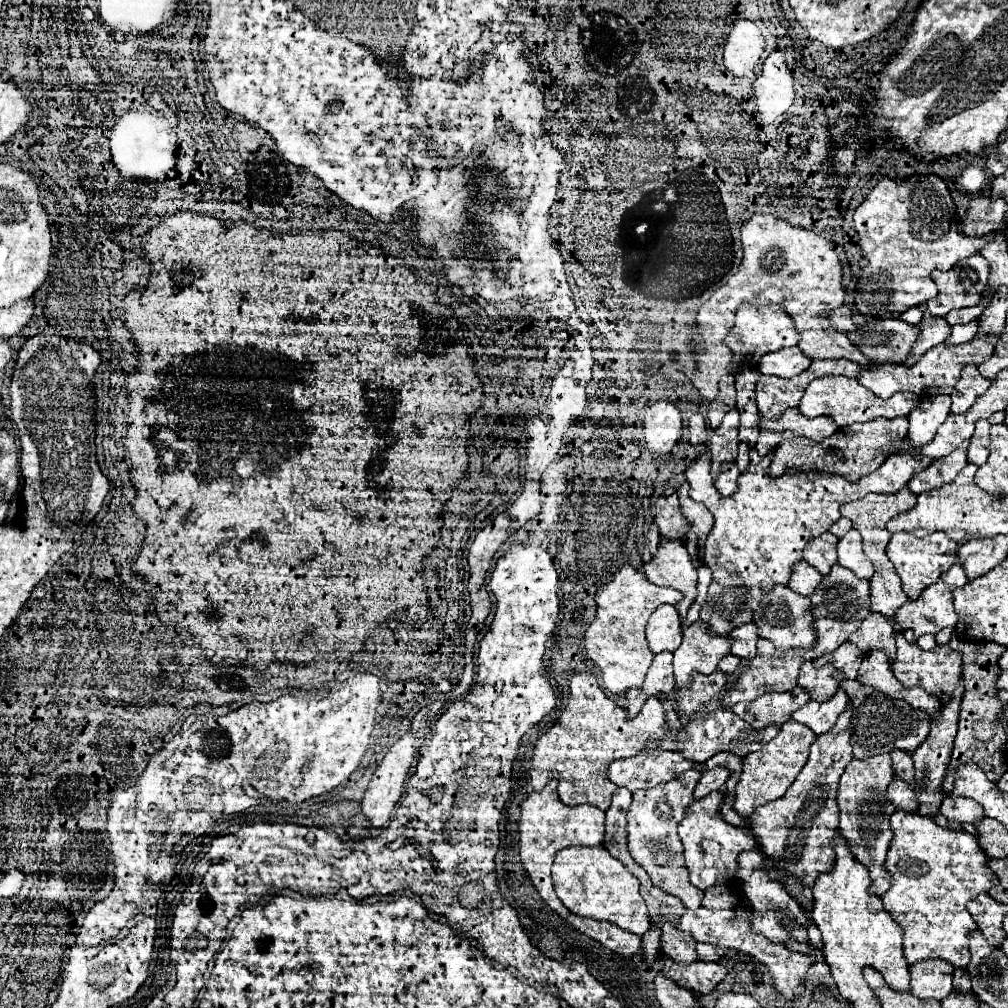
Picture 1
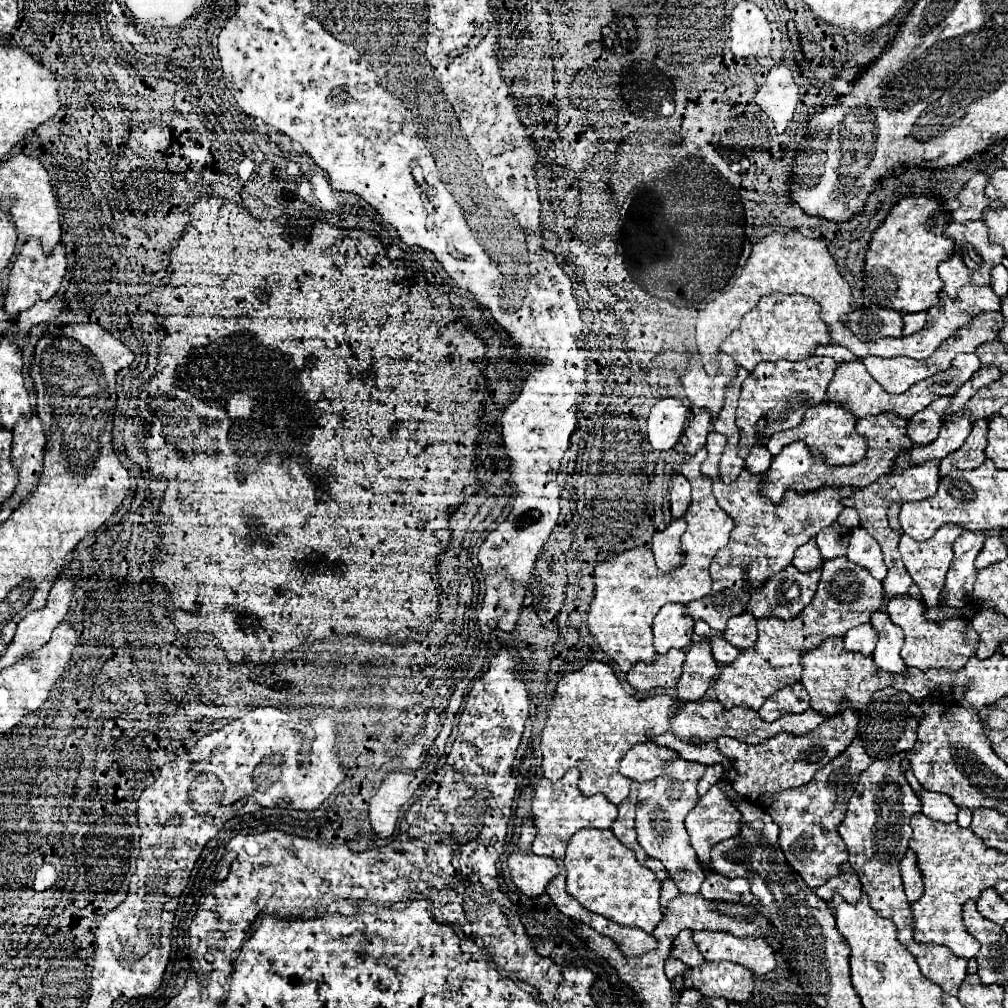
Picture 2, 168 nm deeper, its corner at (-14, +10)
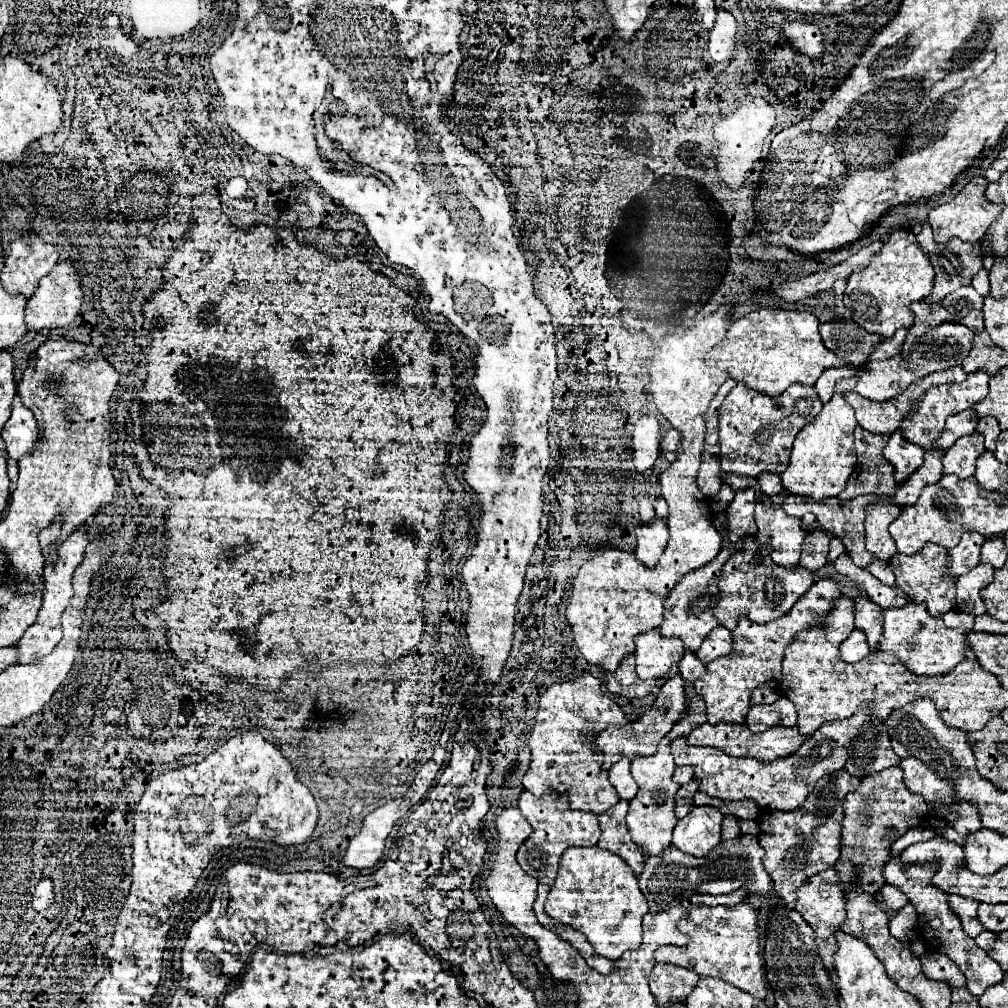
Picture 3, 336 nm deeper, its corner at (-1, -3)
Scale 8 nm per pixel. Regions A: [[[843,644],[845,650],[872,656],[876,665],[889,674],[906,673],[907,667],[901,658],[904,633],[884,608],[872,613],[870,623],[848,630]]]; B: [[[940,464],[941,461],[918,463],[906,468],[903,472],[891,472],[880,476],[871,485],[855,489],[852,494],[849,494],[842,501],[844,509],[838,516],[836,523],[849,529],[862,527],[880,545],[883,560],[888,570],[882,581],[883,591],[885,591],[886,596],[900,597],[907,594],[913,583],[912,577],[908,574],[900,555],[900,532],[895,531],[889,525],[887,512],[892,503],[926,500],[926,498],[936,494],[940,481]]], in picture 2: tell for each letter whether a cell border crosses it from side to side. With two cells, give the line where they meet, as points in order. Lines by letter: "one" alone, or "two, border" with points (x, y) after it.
A: two, border (871, 622), (871, 625), (876, 630), (876, 642), (871, 655)
B: two, border (844, 507), (852, 507), (857, 512), (860, 526)

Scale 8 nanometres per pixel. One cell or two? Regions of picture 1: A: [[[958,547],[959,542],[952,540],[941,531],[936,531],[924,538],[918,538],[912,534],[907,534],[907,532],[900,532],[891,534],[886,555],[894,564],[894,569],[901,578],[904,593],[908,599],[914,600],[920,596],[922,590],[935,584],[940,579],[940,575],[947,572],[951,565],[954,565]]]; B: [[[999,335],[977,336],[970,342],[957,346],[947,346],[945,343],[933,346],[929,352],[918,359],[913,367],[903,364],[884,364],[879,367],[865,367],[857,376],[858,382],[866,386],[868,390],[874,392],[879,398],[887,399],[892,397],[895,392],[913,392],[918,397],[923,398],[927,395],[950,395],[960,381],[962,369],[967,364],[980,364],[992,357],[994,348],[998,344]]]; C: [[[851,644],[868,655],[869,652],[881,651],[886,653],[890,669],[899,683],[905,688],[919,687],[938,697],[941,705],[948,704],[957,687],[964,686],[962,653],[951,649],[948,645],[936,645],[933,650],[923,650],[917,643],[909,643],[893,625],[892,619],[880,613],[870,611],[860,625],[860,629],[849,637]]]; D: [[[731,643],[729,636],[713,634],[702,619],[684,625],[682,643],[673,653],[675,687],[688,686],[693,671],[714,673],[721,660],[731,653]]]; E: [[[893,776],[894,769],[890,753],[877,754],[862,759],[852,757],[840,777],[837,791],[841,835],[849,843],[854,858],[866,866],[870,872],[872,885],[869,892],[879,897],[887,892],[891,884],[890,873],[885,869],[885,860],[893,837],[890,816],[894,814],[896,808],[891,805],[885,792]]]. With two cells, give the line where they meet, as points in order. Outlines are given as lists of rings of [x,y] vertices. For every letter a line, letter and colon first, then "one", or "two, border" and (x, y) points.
A: one
B: one
C: two, border (899, 631), (894, 641), (895, 652), (892, 669)
D: one
E: one

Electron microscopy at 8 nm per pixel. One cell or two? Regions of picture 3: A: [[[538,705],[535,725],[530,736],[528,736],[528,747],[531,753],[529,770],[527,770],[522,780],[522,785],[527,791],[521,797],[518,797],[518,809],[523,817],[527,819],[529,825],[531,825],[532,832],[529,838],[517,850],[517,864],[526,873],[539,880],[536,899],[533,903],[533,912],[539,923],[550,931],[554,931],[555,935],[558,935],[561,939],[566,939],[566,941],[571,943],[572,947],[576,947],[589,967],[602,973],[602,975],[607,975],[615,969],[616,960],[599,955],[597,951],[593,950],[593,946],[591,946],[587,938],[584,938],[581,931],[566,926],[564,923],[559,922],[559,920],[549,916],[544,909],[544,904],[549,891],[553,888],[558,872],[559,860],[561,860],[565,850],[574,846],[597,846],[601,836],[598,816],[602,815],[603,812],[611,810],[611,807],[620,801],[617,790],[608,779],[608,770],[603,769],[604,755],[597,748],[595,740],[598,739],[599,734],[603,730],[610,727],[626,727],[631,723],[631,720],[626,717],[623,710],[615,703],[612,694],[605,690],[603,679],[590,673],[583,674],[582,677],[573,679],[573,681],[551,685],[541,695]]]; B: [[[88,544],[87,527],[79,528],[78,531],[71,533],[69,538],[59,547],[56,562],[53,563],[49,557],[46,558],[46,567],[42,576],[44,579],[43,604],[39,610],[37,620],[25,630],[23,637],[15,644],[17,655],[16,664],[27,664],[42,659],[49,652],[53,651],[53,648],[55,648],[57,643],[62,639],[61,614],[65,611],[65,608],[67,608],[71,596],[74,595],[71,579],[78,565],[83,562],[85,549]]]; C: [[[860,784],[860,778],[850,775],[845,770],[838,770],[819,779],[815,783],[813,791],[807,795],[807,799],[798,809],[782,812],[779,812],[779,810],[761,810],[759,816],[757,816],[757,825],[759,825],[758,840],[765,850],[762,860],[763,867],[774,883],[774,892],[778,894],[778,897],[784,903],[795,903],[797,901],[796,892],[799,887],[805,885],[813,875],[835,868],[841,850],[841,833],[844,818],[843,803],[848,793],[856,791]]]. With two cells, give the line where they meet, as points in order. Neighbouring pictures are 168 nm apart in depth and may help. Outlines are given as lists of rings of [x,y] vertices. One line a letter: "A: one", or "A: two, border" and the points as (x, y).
A: two, border (527, 791), (536, 796), (552, 791), (564, 791), (571, 808), (598, 815)
B: one
C: one

